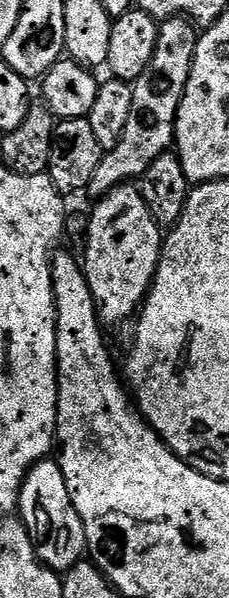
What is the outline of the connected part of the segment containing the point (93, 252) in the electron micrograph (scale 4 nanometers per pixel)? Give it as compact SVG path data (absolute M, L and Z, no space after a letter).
M138 185L118 186L104 198L98 199L94 205L95 211L92 212L91 223L87 226L87 251L81 254L81 265L93 292L95 307L98 308L99 317L104 323L134 319L155 282L155 273L163 253L164 231L153 220Z

